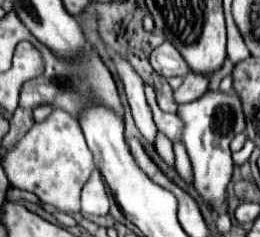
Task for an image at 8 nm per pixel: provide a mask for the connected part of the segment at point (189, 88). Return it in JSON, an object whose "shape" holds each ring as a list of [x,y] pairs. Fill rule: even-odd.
{"shape":[[[189,72],[183,80],[183,84],[175,90],[175,100],[177,100],[177,104],[193,102],[199,96],[203,96],[207,92],[207,88],[209,88],[209,76]]]}

